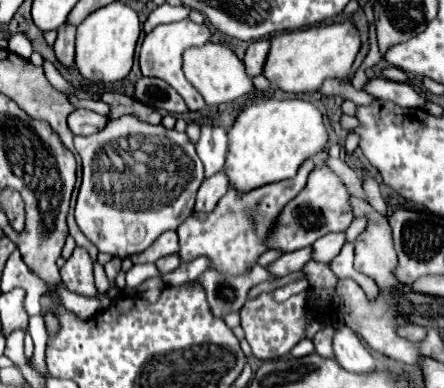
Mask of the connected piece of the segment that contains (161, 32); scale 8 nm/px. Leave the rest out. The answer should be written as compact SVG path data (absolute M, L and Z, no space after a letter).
M192 19L158 25L152 33L148 33L144 37L144 43L140 47L140 69L142 69L142 75L164 79L170 87L174 87L182 95L182 99L186 101L186 105L188 105L190 111L204 109L206 103L204 103L202 95L184 77L184 71L182 71L182 53L188 47L202 47L202 45L210 43L210 37L212 37L210 29L206 25L196 25Z

